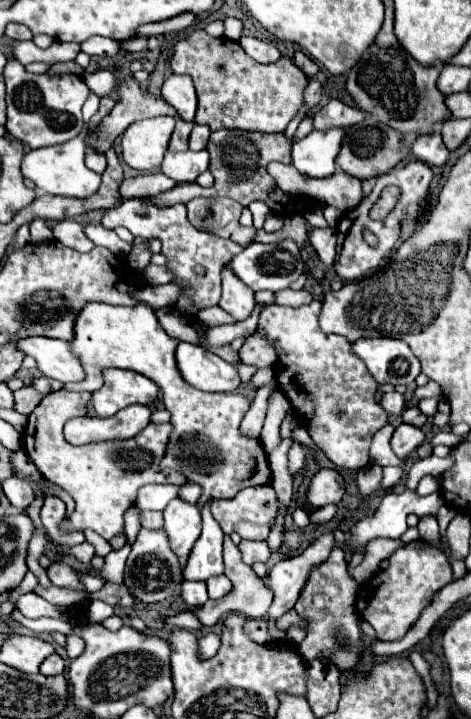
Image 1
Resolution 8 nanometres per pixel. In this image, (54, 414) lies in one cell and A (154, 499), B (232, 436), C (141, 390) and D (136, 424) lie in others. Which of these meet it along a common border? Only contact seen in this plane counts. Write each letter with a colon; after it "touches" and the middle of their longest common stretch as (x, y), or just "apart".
A: touches (155, 483)
B: touches (166, 451)
C: touches (89, 399)
D: touches (96, 441)

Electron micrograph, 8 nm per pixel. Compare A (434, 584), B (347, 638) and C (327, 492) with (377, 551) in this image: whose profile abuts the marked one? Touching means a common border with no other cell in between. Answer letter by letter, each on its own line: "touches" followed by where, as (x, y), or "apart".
A: touches (370, 579)
B: touches (353, 578)
C: apart

